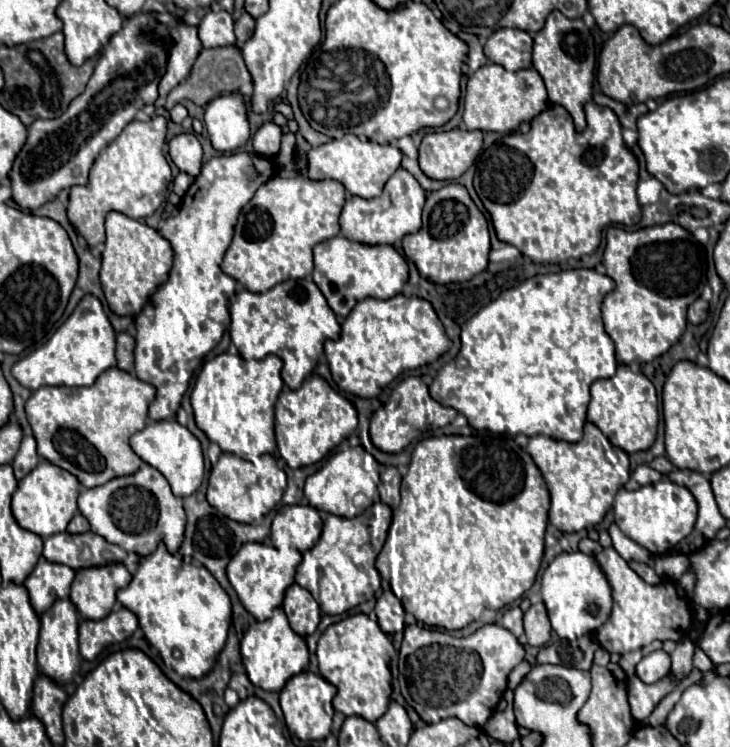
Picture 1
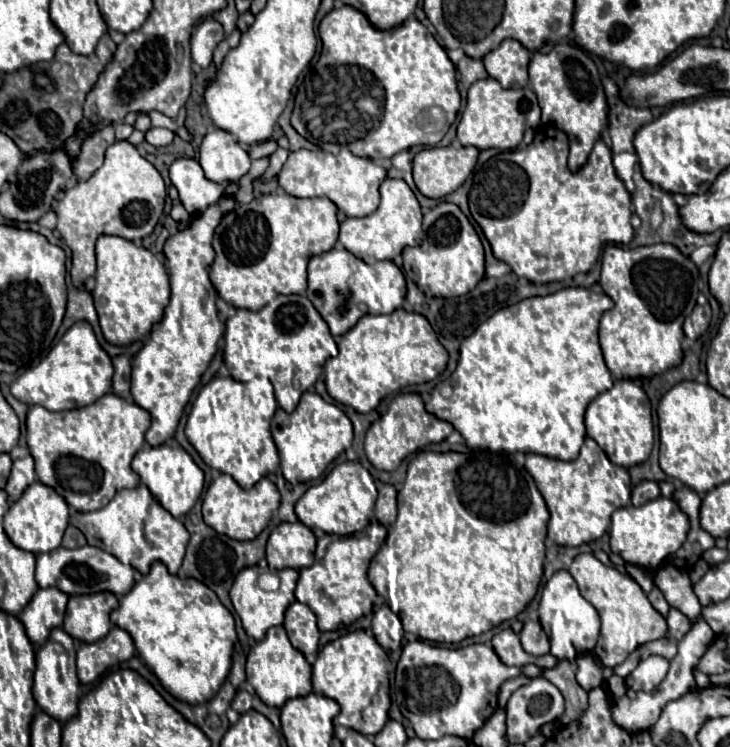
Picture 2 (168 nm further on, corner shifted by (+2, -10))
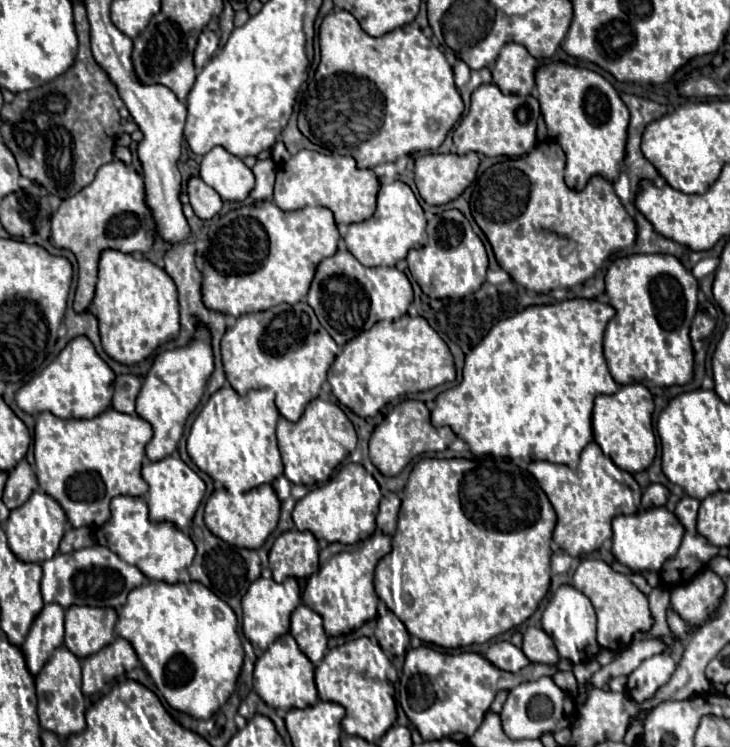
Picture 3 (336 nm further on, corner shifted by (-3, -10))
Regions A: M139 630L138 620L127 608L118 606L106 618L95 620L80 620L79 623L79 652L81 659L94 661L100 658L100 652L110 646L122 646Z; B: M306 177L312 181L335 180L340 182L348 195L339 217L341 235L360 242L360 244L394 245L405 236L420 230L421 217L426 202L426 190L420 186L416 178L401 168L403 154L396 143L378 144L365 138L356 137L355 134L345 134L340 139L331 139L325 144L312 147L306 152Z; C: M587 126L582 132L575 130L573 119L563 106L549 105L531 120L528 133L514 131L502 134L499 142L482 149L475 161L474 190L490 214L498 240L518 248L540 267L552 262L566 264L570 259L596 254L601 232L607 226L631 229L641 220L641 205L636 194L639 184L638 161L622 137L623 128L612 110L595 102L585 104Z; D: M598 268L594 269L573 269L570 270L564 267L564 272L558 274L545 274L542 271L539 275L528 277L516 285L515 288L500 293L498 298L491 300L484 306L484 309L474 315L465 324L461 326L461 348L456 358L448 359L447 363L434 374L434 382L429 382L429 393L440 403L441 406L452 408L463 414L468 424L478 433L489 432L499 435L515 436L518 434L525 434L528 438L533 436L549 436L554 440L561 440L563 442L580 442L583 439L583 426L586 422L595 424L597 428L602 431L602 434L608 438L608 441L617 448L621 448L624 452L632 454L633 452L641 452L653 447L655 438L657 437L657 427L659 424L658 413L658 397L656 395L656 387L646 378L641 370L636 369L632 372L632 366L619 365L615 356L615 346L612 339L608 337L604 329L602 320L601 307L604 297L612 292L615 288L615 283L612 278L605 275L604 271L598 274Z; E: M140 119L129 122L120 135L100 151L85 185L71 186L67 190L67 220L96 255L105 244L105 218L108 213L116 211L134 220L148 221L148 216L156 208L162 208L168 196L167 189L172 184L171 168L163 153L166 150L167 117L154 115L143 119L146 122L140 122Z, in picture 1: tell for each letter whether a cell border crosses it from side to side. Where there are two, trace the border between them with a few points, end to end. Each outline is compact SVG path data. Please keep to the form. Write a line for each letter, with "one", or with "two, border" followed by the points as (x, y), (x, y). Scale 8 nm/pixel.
A: one
B: two, border (400, 168), (385, 182), (382, 191), (376, 197), (366, 199), (348, 194)
C: one
D: two, border (618, 364), (610, 377), (597, 379), (589, 387), (590, 397), (586, 406), (587, 421)
E: one

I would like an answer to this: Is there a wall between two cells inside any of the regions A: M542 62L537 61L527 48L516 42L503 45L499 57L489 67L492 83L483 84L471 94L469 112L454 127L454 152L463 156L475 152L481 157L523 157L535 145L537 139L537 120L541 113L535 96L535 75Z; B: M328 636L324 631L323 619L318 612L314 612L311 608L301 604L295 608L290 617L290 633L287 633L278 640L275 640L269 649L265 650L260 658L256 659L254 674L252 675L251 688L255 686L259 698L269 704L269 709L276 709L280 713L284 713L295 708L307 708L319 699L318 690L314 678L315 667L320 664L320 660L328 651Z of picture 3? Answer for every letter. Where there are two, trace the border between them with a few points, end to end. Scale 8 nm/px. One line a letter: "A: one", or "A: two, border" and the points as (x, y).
A: two, border (492, 83), (506, 94), (533, 94)
B: two, border (290, 632), (298, 649), (314, 667)

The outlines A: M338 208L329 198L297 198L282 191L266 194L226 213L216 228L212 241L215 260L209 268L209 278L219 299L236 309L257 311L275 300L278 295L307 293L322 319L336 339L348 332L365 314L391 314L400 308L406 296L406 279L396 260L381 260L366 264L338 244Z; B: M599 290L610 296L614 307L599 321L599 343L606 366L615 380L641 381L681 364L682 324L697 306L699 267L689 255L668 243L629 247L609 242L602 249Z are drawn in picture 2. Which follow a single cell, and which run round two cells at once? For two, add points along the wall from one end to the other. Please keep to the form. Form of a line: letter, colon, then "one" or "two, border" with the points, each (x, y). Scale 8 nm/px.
A: two, border (337, 244), (326, 251), (318, 253), (307, 263), (307, 292)
B: one

